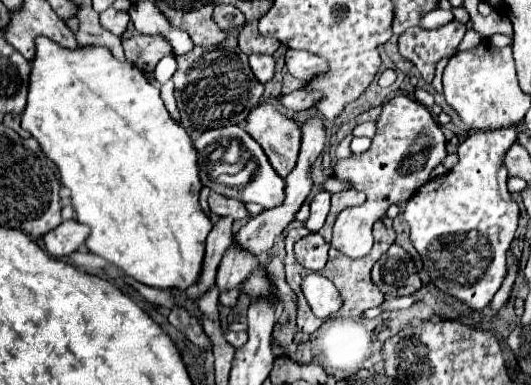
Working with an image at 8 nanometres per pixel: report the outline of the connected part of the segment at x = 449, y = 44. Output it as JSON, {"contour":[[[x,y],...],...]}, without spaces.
{"contour":[[[449,22],[437,30],[423,30],[419,26],[415,28],[409,28],[405,30],[401,36],[399,36],[399,52],[401,56],[409,58],[417,70],[421,72],[421,78],[429,84],[433,80],[433,74],[435,74],[435,64],[445,58],[445,56],[453,56],[457,54],[457,46],[459,46],[459,22]]]}

